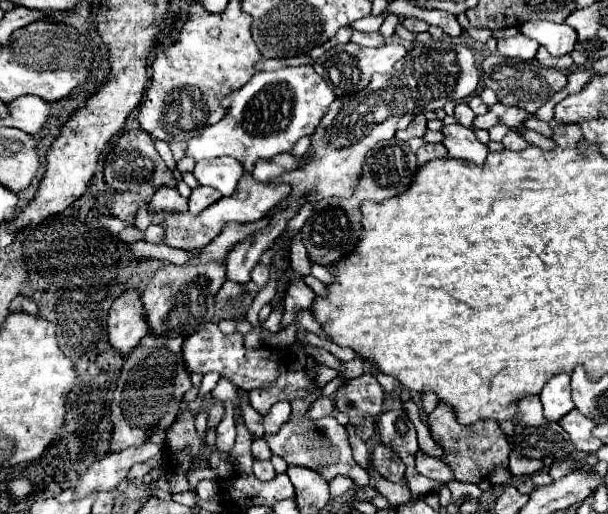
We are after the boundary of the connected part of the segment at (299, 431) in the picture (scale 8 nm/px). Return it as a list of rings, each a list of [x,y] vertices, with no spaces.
[[[319,364],[317,369],[318,377],[316,380],[319,380],[317,393],[313,393],[313,397],[307,397],[305,401],[291,401],[291,407],[293,407],[291,419],[281,427],[281,431],[277,435],[271,435],[269,449],[275,455],[283,457],[287,461],[287,465],[303,465],[303,467],[315,469],[327,481],[331,481],[337,475],[345,475],[345,477],[349,477],[352,480],[361,479],[361,476],[369,476],[367,470],[359,467],[353,461],[352,450],[349,439],[347,439],[347,431],[345,431],[345,427],[341,427],[335,421],[335,417],[325,417],[325,419],[315,421],[315,423],[309,421],[309,417],[307,417],[307,409],[309,409],[311,401],[315,401],[323,387],[337,376],[336,370],[325,367],[325,365]]]

